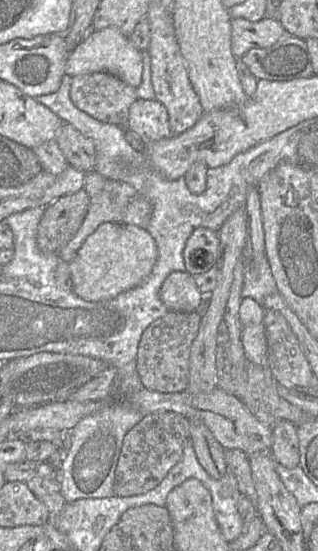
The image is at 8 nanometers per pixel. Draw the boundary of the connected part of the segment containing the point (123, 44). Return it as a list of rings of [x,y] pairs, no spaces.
[[[116,27],[92,30],[68,54],[64,70],[72,77],[94,72],[107,72],[136,88],[140,85],[142,78],[142,51],[134,47]]]

